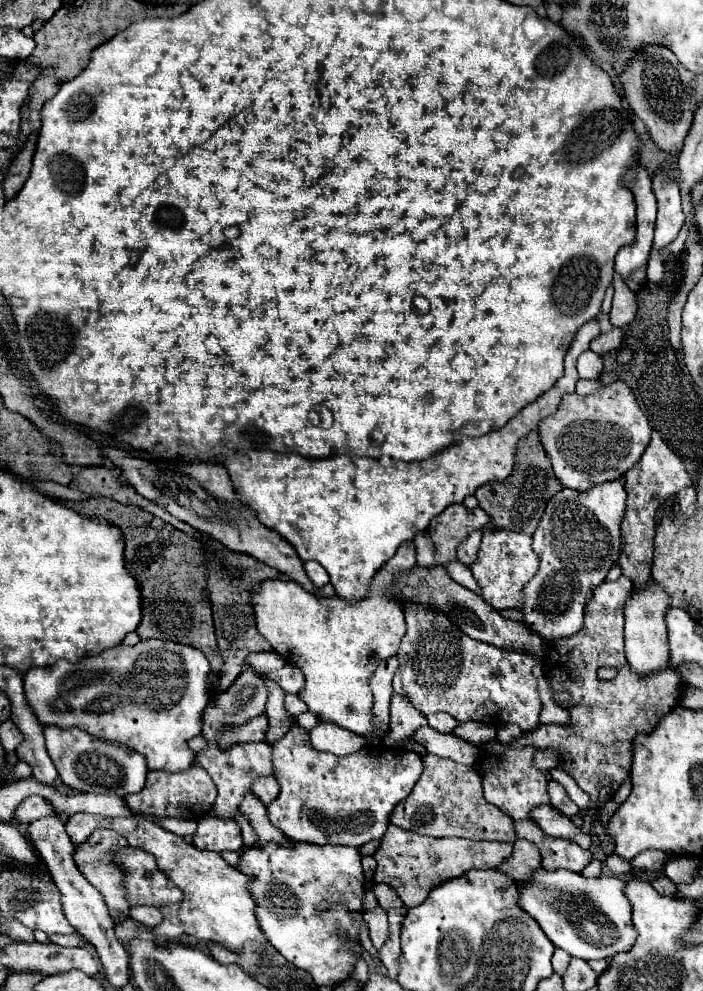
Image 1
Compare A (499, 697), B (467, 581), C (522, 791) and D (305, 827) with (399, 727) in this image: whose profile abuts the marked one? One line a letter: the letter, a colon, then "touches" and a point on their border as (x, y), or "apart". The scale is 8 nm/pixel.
A: touches (410, 702)
B: apart
C: apart
D: touches (389, 745)

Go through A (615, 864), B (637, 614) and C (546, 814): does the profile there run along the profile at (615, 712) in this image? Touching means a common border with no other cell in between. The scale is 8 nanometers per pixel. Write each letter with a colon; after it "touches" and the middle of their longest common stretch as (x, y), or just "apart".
A: apart
B: touches (624, 646)
C: apart

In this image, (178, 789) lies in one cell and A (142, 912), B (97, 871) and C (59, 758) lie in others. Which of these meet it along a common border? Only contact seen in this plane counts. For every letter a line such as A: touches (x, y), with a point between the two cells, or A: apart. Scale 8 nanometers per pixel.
A: apart
B: apart
C: touches (140, 789)

